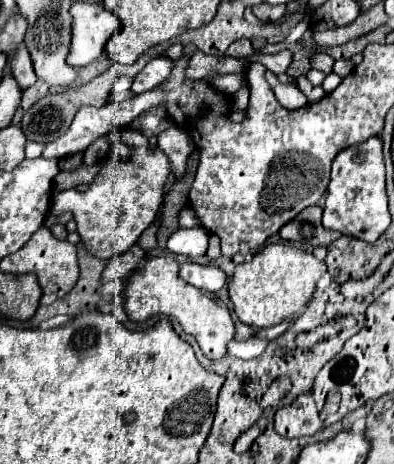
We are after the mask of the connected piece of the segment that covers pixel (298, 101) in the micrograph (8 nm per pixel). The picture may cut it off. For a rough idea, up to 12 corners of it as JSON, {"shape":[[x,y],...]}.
{"shape":[[270,70],[268,84],[284,108],[300,108],[308,100],[292,84],[282,84]]}

